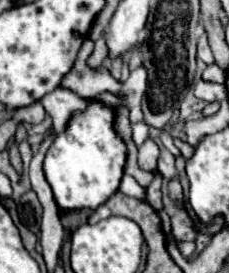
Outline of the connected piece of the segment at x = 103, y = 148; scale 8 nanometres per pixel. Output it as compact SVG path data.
M89 99L85 111L75 111L65 131L57 133L43 161L43 171L51 185L59 215L81 209L93 211L103 205L103 201L119 189L125 159L127 147L115 131L115 111L101 101Z

